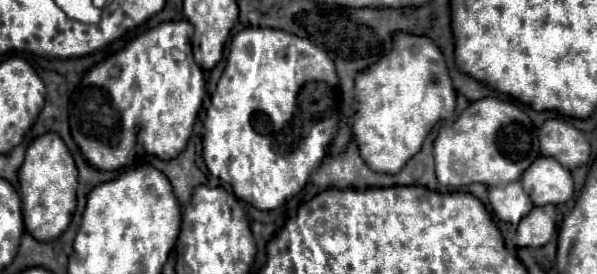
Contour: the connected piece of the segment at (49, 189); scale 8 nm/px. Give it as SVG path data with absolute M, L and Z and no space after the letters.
M56 133L40 135L26 151L20 167L20 199L26 231L38 241L52 241L60 237L70 225L72 211L76 209L78 169L64 141Z

